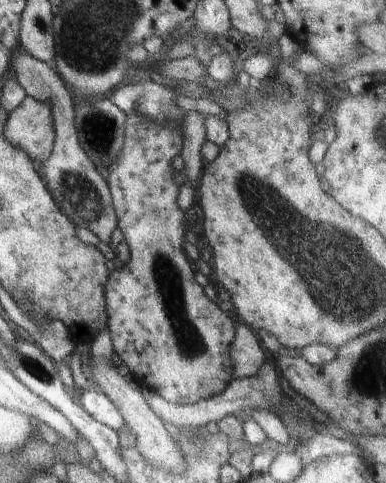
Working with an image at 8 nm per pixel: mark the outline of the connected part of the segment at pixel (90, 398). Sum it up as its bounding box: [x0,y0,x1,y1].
[80,387,125,431]

